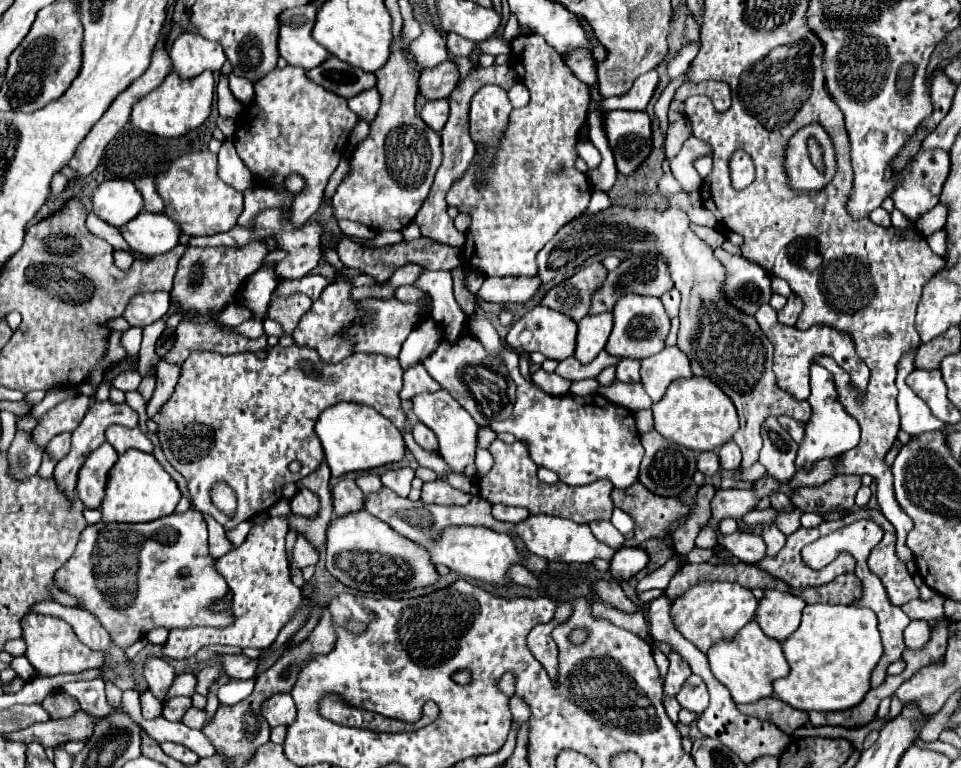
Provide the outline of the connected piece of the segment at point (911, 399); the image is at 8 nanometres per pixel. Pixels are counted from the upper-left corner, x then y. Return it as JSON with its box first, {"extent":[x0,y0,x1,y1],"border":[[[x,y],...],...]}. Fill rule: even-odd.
{"extent":[897,356,945,436],"border":[[[905,356],[905,360],[901,360],[901,368],[897,372],[897,388],[899,388],[897,406],[901,416],[901,430],[907,432],[909,436],[919,436],[923,432],[939,430],[945,424],[941,424],[941,420],[937,420],[929,412],[927,404],[921,398],[917,398],[913,390],[909,390],[905,384],[905,378],[913,372],[913,358],[915,356]]]}

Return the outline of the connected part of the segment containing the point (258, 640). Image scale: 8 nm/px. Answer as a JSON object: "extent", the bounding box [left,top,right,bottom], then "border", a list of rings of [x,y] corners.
{"extent":[163,518,303,660],"border":[[[269,518],[261,526],[253,526],[245,542],[221,556],[215,562],[215,570],[227,580],[235,596],[235,618],[237,622],[229,628],[185,628],[169,632],[163,654],[167,658],[185,660],[207,644],[225,644],[237,648],[269,648],[279,630],[289,620],[289,607],[299,607],[303,601],[302,589],[291,582],[289,562],[285,556],[285,534],[287,522],[281,518]]]}

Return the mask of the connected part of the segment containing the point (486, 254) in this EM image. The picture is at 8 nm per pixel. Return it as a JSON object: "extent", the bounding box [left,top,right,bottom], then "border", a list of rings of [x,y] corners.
{"extent":[447,34,591,276],"border":[[[521,34],[521,36],[517,36],[513,42],[511,42],[511,66],[513,66],[513,70],[517,72],[517,76],[519,76],[519,80],[527,86],[527,90],[529,90],[529,94],[531,94],[531,100],[529,103],[519,109],[513,109],[509,116],[509,124],[507,124],[507,130],[503,132],[503,136],[499,138],[499,142],[497,142],[497,154],[495,156],[491,156],[491,162],[489,162],[489,168],[485,168],[485,172],[479,176],[479,164],[483,164],[483,152],[487,152],[487,150],[481,150],[481,146],[477,148],[477,152],[475,152],[475,158],[473,158],[473,162],[469,164],[469,168],[465,170],[465,174],[459,178],[459,180],[455,180],[453,182],[453,186],[451,186],[451,190],[447,192],[447,202],[449,202],[449,206],[455,206],[459,212],[469,212],[471,216],[473,216],[473,220],[471,220],[471,226],[469,226],[469,230],[465,232],[465,236],[467,236],[467,242],[465,242],[465,248],[463,248],[463,260],[465,260],[465,264],[469,266],[469,268],[473,268],[473,270],[477,270],[477,272],[481,272],[481,274],[485,274],[485,276],[537,276],[537,262],[535,262],[535,256],[537,256],[537,252],[557,234],[557,230],[563,226],[563,224],[567,224],[569,220],[575,220],[585,208],[587,208],[587,204],[589,204],[589,200],[591,200],[591,186],[589,186],[589,180],[587,180],[587,176],[585,174],[581,174],[581,172],[577,172],[575,170],[575,160],[577,160],[577,154],[575,154],[575,144],[577,144],[577,134],[579,134],[579,128],[585,124],[585,120],[587,120],[587,104],[589,104],[589,100],[591,100],[591,96],[589,96],[589,90],[587,90],[587,86],[581,82],[581,80],[577,80],[577,76],[571,72],[571,68],[567,68],[567,64],[563,62],[563,58],[557,54],[557,52],[553,52],[553,48],[549,48],[547,44],[545,44],[545,40],[541,40],[541,36],[537,36],[537,34]]]}

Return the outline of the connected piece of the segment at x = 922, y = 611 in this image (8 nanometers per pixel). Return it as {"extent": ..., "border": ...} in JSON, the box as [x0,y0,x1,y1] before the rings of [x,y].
{"extent":[901,594,945,620],"border":[[[935,594],[931,600],[911,600],[901,608],[911,620],[935,620],[943,618],[943,602],[945,598],[941,594]]]}

